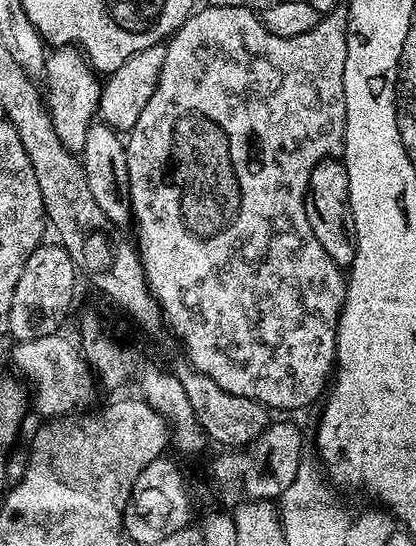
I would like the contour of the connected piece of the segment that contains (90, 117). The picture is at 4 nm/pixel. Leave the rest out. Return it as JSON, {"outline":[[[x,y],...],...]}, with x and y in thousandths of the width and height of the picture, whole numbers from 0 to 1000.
{"outline":[[[151,82],[137,84],[108,106],[106,145],[115,148],[111,194],[132,238],[139,242],[139,251],[149,255],[151,266],[163,273],[200,275],[214,233],[238,205],[248,163],[238,139],[190,88],[175,82]]]}

